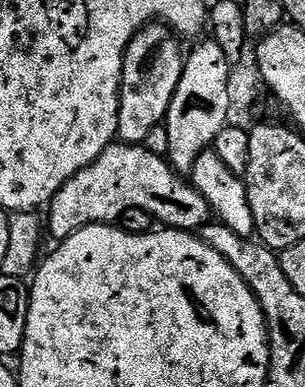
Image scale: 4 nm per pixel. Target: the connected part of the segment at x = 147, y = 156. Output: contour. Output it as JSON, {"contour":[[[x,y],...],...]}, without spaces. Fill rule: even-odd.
{"contour":[[[113,145],[95,159],[85,171],[80,171],[56,194],[46,215],[46,227],[52,230],[56,241],[68,239],[83,227],[95,223],[109,225],[120,221],[127,211],[137,207],[172,229],[199,232],[209,222],[210,212],[204,198],[196,194],[191,182],[184,183],[173,171],[167,158],[155,155],[144,145]]]}

